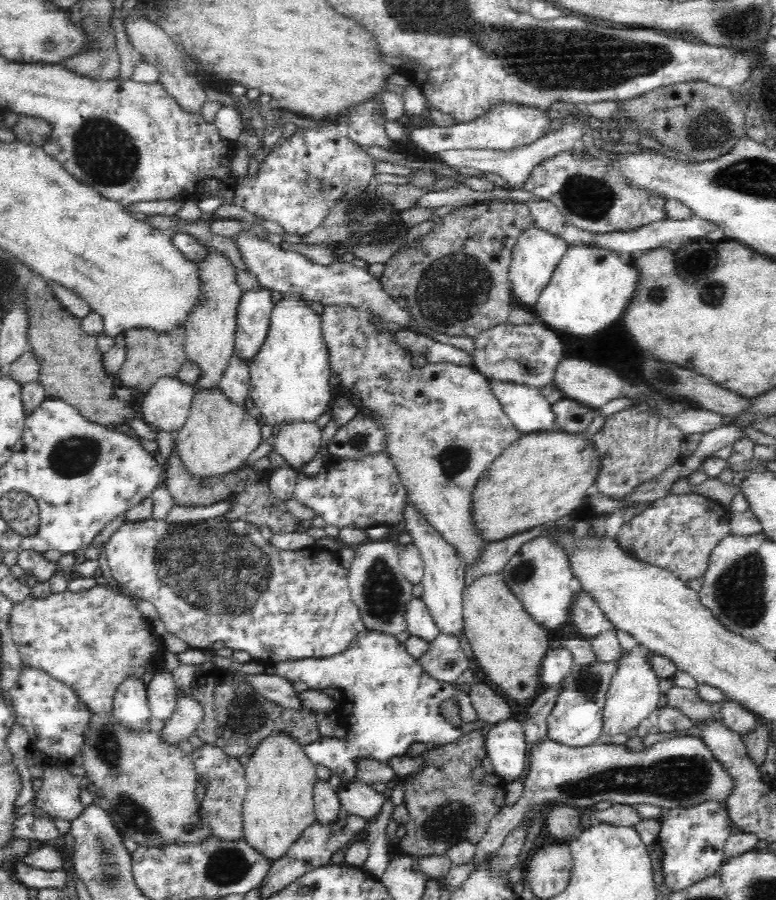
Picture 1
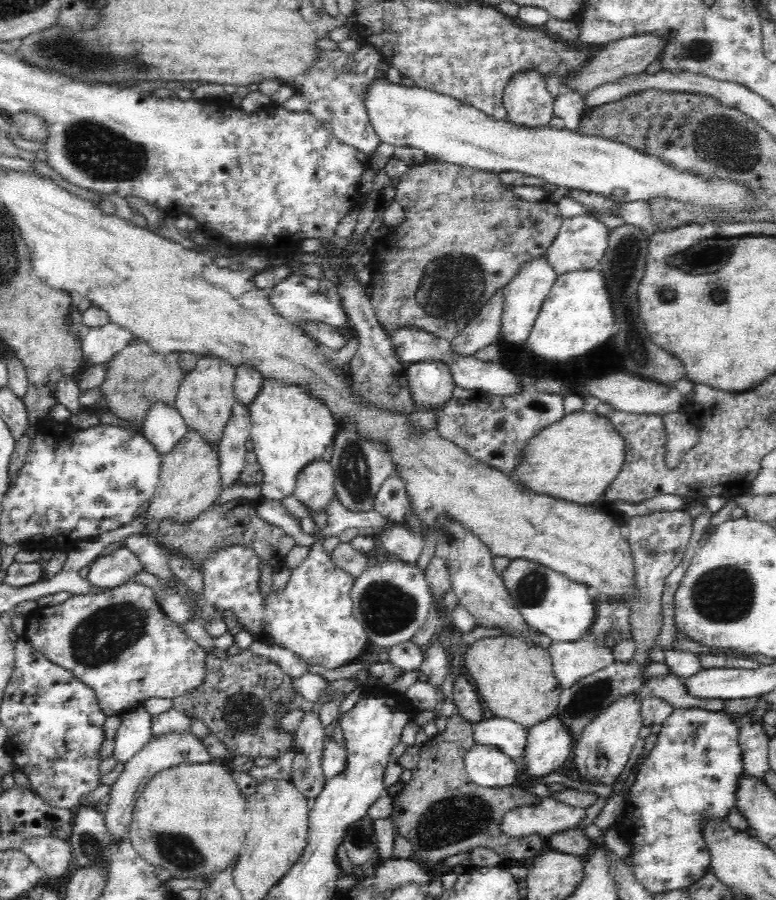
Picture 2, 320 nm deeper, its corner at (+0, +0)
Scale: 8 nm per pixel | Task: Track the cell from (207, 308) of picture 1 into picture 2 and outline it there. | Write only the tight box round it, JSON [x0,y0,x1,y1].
[174,355,236,444]

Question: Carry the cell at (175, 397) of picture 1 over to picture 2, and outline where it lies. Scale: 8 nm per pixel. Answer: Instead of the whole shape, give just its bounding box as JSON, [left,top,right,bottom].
[140,401,189,455]

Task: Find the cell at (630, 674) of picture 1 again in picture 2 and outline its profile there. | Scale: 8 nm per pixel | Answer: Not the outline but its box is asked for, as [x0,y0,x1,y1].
[573,692,643,785]

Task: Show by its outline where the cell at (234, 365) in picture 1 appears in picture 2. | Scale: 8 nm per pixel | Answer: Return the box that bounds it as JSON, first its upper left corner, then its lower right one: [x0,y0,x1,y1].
[218,398,251,489]

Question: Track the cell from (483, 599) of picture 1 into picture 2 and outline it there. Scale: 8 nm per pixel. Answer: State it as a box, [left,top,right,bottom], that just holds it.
[464,637,563,729]

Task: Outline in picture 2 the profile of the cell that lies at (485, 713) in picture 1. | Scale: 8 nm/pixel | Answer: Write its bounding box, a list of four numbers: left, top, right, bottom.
[452,674,484,726]

